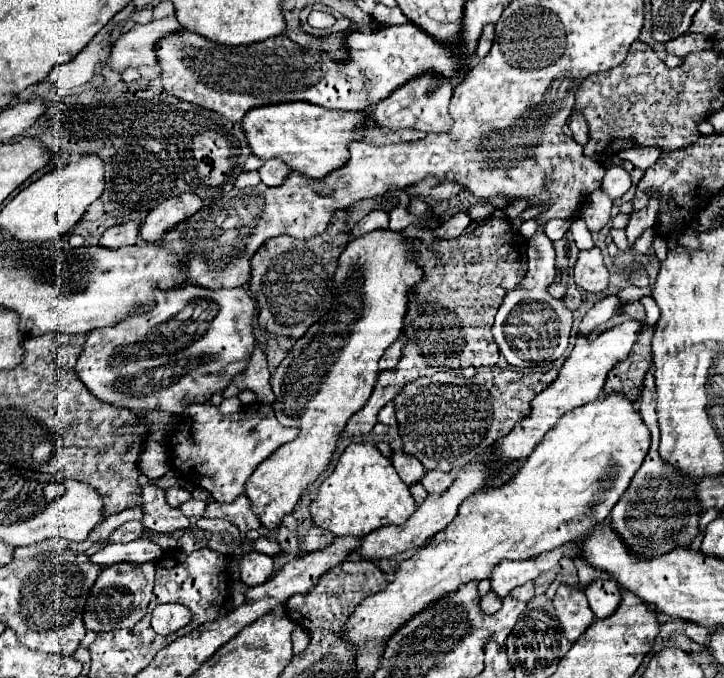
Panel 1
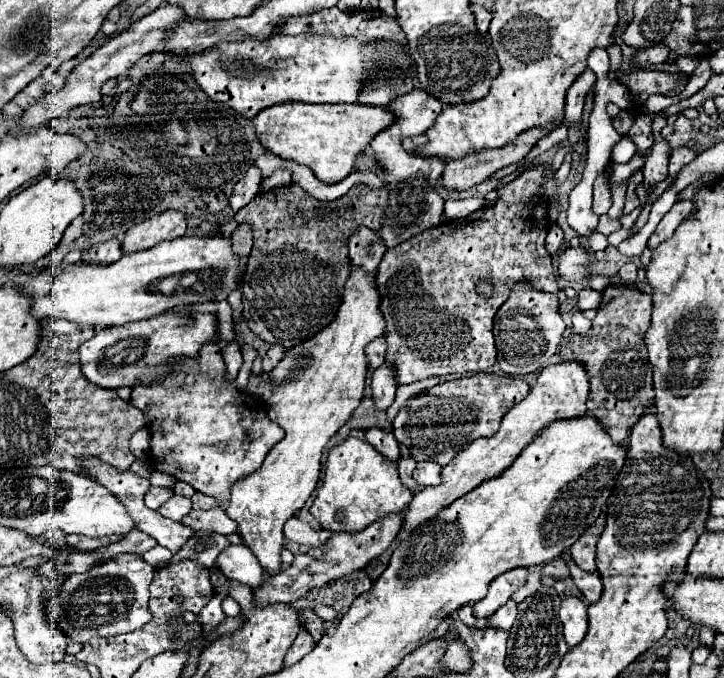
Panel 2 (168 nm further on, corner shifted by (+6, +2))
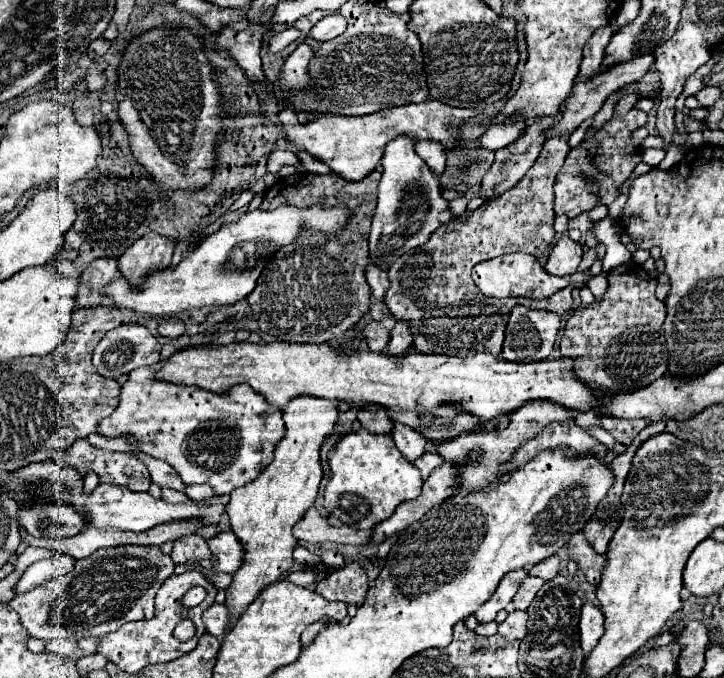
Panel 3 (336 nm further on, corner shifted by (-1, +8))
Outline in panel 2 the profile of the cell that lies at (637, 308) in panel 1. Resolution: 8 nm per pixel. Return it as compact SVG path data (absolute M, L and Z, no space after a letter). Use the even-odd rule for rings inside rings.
M611 283L603 291L603 295L606 296L606 302L598 306L598 314L592 320L592 328L586 334L572 332L560 346L560 356L562 360L580 360L582 366L588 370L588 414L594 416L600 426L604 426L604 430L616 444L626 444L632 426L646 412L646 402L654 400L652 366L648 362L644 342L651 324L653 302L649 294L621 284Z

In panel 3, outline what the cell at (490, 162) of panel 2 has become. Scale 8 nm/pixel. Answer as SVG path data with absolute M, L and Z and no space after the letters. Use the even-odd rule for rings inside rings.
M643 54L643 56L639 56L639 58L631 58L631 60L625 60L623 64L615 64L615 66L609 66L609 68L605 68L593 82L577 82L575 86L573 86L573 92L567 96L567 100L565 100L565 110L563 110L563 114L561 114L561 118L557 120L557 124L553 124L551 126L551 130L545 134L545 138L553 138L553 136L567 136L567 134L571 134L571 132L575 132L585 120L589 120L589 118L593 118L597 112L599 112L599 108L603 106L603 102L607 100L607 96L611 96L613 92L617 92L619 88L623 88L625 84L631 84L631 82L637 82L649 68L651 68L651 64L655 62L653 60L655 56L653 54Z

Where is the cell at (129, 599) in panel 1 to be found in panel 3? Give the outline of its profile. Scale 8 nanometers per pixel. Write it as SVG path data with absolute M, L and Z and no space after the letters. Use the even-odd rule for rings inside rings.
M117 546L77 560L75 568L61 578L41 584L11 600L29 636L41 640L93 638L119 630L127 622L155 616L155 592L173 574L173 560L155 546Z

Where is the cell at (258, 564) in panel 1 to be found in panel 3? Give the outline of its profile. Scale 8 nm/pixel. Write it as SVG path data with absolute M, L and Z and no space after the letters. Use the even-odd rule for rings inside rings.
M231 530L217 534L215 538L207 540L211 552L217 556L219 560L219 572L225 574L235 574L241 566L243 566L243 558L245 558L245 548L243 544L235 538L235 534Z

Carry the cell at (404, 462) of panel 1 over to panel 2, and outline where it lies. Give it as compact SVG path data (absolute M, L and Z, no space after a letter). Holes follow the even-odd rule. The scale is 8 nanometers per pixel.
M376 426L366 428L364 432L366 432L366 440L368 440L380 454L384 454L388 460L396 462L396 460L400 458L400 444L396 442L396 438L394 438L392 432L382 430L382 428L376 428Z

